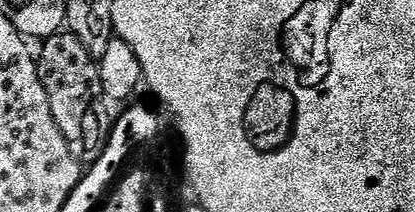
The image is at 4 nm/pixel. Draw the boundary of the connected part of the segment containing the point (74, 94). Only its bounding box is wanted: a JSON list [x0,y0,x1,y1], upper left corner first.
[36,33,112,165]

